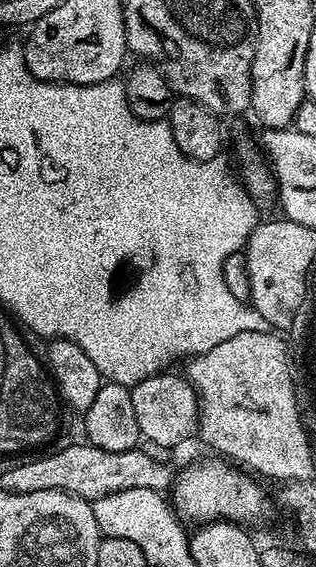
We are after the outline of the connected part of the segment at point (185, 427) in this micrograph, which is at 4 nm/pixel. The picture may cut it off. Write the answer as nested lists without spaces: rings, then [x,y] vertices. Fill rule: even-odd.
[[[158,374],[151,378],[143,378],[138,384],[129,388],[131,403],[135,406],[135,422],[139,422],[139,430],[145,440],[159,443],[169,449],[176,449],[189,435],[199,428],[201,405],[197,391],[184,375],[169,376]]]

